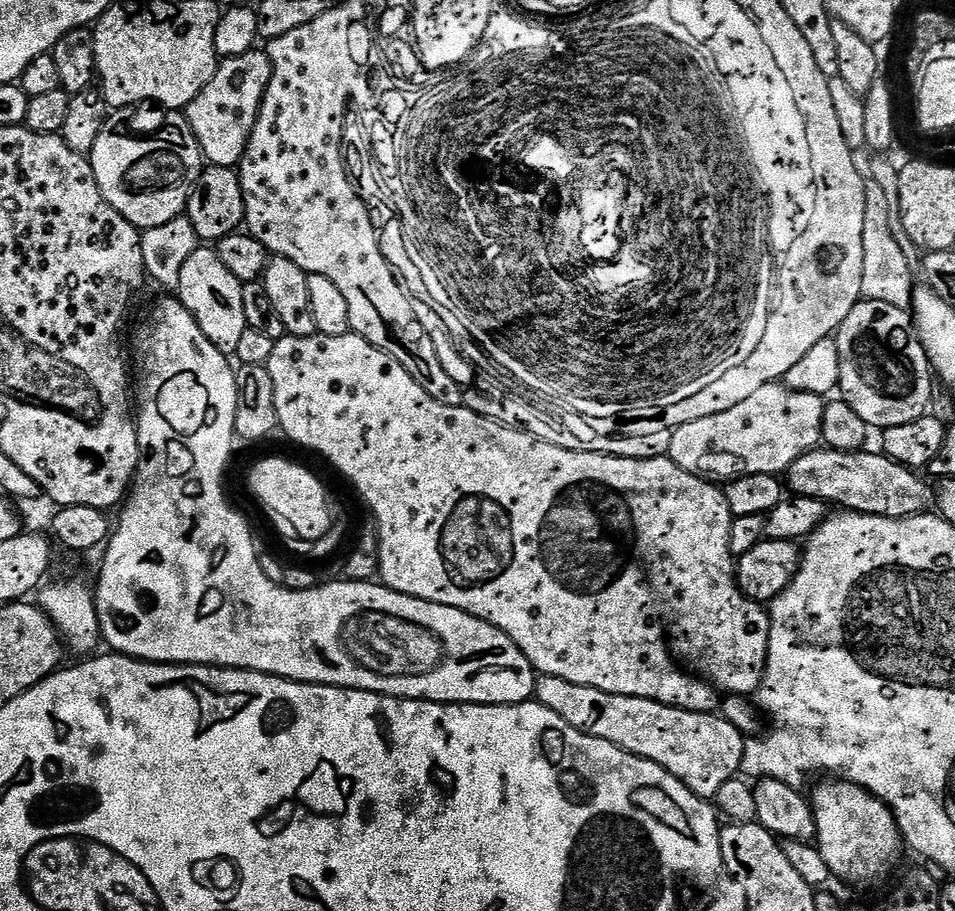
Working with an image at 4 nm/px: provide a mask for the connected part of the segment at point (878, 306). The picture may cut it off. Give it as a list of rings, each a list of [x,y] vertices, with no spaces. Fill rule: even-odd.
[[[861,299],[859,304],[846,314],[846,322],[834,333],[838,346],[838,362],[842,362],[839,395],[852,407],[854,414],[862,418],[869,429],[883,430],[890,426],[906,426],[929,411],[928,403],[932,400],[932,380],[934,373],[928,362],[928,355],[916,332],[911,311],[890,306],[890,302],[874,302]]]

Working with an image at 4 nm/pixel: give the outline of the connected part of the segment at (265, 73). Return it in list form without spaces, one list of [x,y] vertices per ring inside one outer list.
[[[253,50],[241,56],[230,56],[217,63],[214,78],[201,90],[198,98],[194,98],[194,102],[188,104],[187,122],[192,128],[192,133],[198,138],[200,150],[209,165],[218,168],[236,168],[239,165],[241,158],[244,157],[250,134],[254,130],[254,122],[260,113],[260,107],[270,86],[271,77],[272,63],[267,51]]]

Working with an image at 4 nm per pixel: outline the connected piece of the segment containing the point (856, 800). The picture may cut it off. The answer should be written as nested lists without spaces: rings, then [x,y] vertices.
[[[828,778],[825,784],[817,786],[810,792],[812,813],[816,819],[816,839],[822,858],[826,858],[826,866],[830,866],[833,877],[848,884],[872,884],[880,880],[896,864],[902,849],[900,827],[894,818],[892,809],[887,808],[876,796],[872,796],[862,786],[851,784],[849,780]]]

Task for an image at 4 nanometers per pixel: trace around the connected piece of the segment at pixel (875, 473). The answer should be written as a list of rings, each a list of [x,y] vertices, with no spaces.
[[[817,446],[802,454],[802,458],[788,468],[787,487],[797,496],[818,498],[832,506],[840,504],[836,506],[850,512],[895,520],[927,513],[933,507],[933,485],[928,485],[929,481],[919,471],[902,466],[879,451],[868,451],[839,452],[827,446]]]

